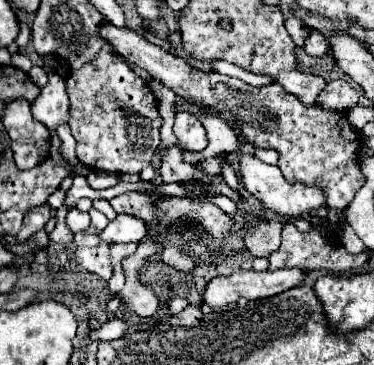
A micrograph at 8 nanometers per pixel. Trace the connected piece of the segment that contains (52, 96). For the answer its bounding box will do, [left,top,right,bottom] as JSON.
[32,73,70,133]

